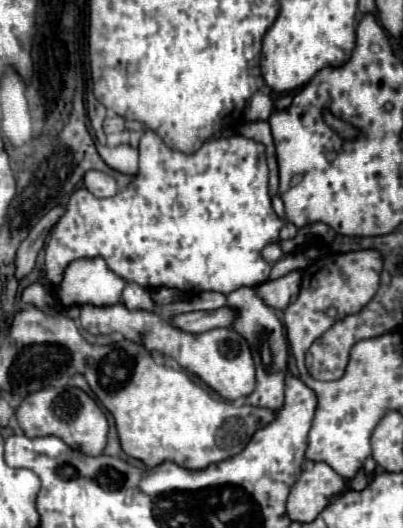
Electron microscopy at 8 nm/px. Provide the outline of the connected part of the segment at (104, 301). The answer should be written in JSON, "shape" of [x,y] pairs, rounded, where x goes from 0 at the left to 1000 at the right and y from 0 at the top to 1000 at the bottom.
{"shape":[[[253,487],[179,494],[164,506],[159,532],[129,547],[144,578],[283,578],[298,570],[308,532],[268,509]]]}

